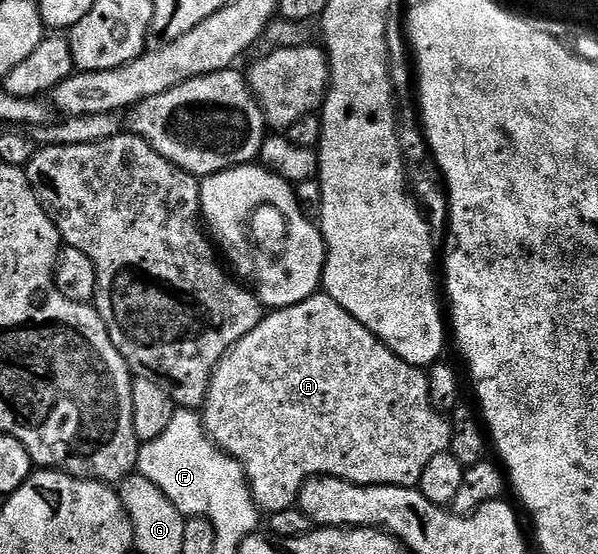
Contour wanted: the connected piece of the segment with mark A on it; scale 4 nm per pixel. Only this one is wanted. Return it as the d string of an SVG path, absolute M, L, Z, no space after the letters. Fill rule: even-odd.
M318 291L303 303L286 309L272 310L261 320L259 327L247 335L217 365L209 384L209 400L203 406L205 431L220 449L230 453L245 468L245 476L253 489L253 497L266 514L287 511L298 504L301 489L311 477L338 477L356 485L403 485L413 487L420 482L427 463L435 455L450 452L453 444L453 426L446 414L439 412L429 394L429 375L424 368L407 363L395 355L359 319L355 319L346 309L339 307L329 294Z

